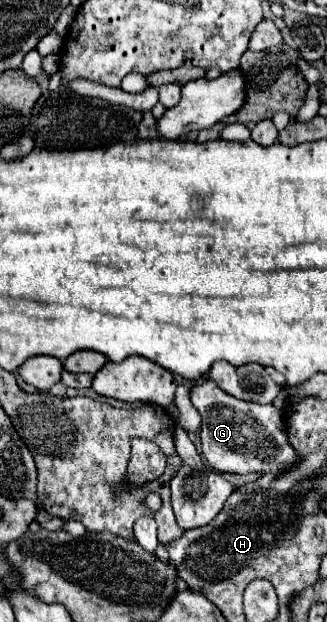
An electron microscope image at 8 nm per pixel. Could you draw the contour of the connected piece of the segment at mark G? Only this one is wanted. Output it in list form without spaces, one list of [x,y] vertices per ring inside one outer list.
[[[206,379],[192,387],[192,403],[202,415],[202,453],[210,467],[220,473],[274,473],[280,475],[298,463],[298,453],[288,443],[286,425],[280,421],[280,411],[272,405],[258,405],[226,395]]]

